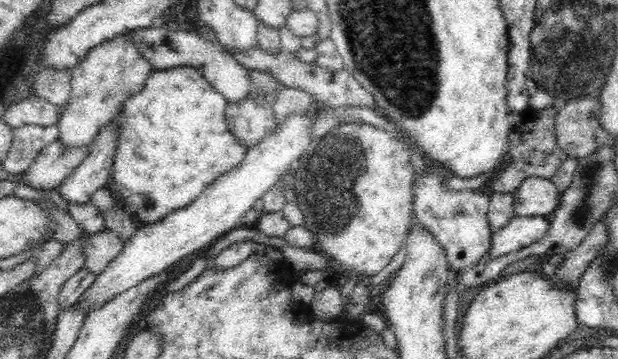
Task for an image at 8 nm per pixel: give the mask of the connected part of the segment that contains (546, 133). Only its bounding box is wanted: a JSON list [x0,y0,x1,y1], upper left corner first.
[487,105,566,193]

